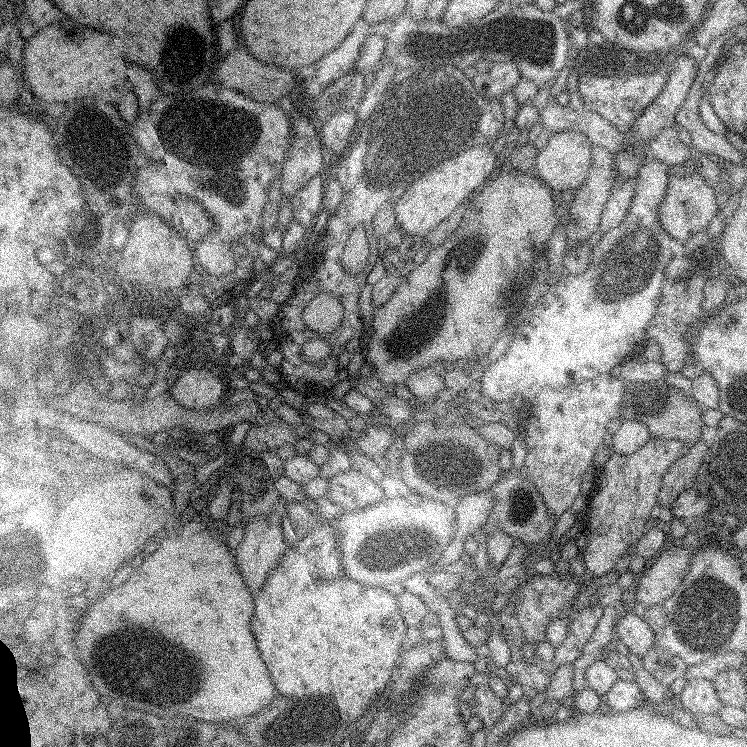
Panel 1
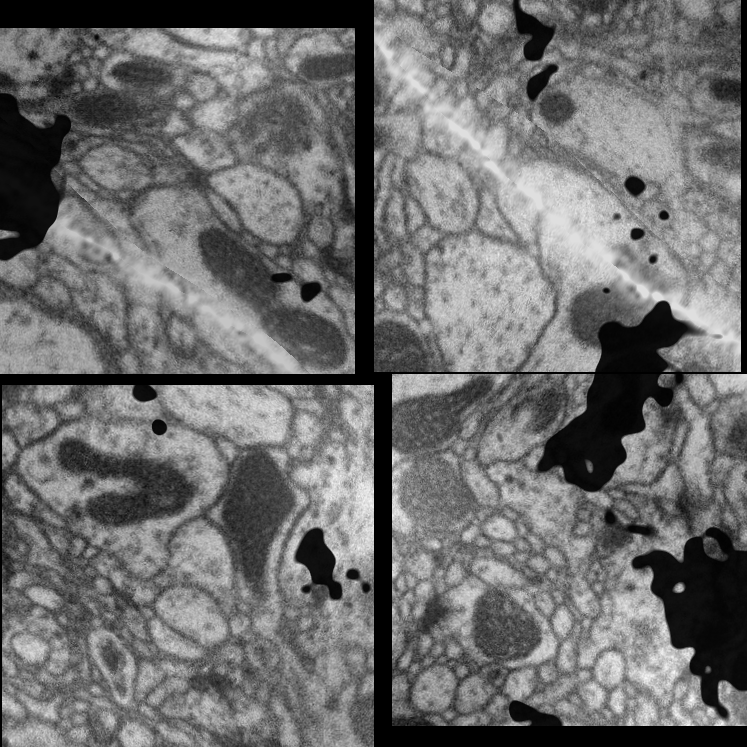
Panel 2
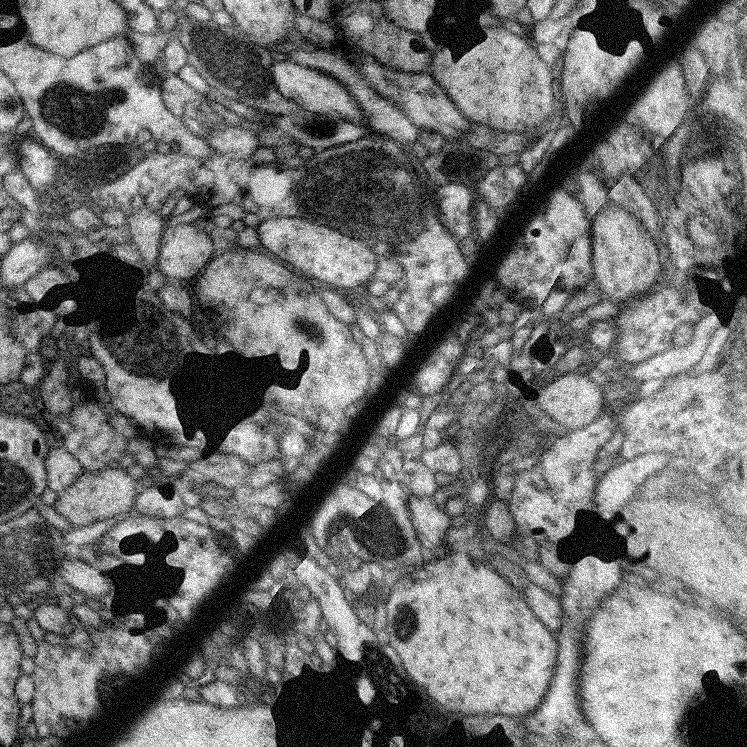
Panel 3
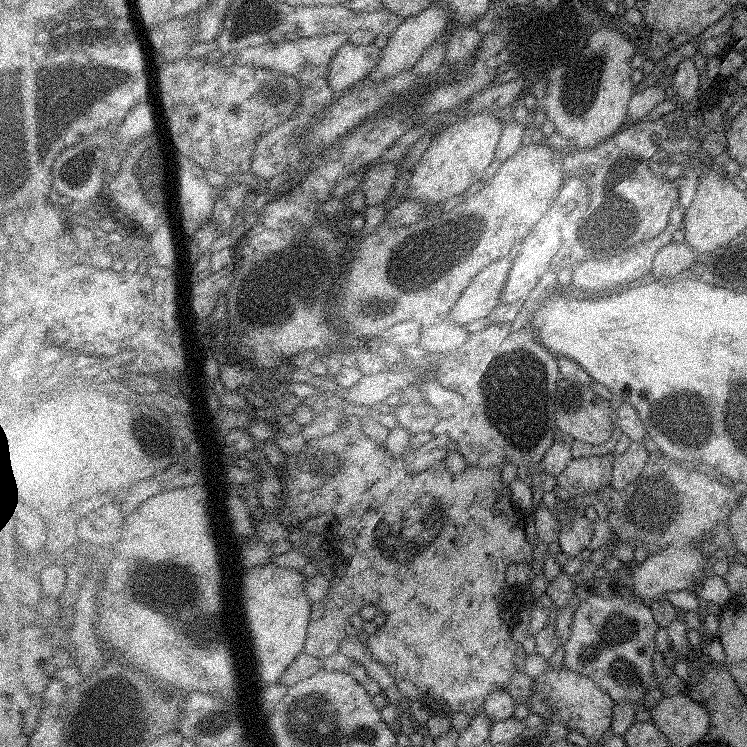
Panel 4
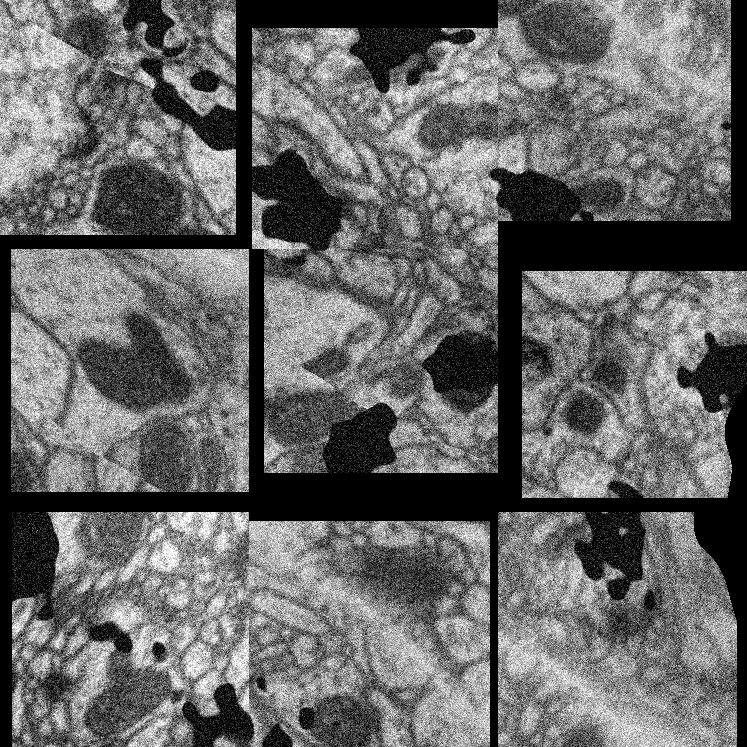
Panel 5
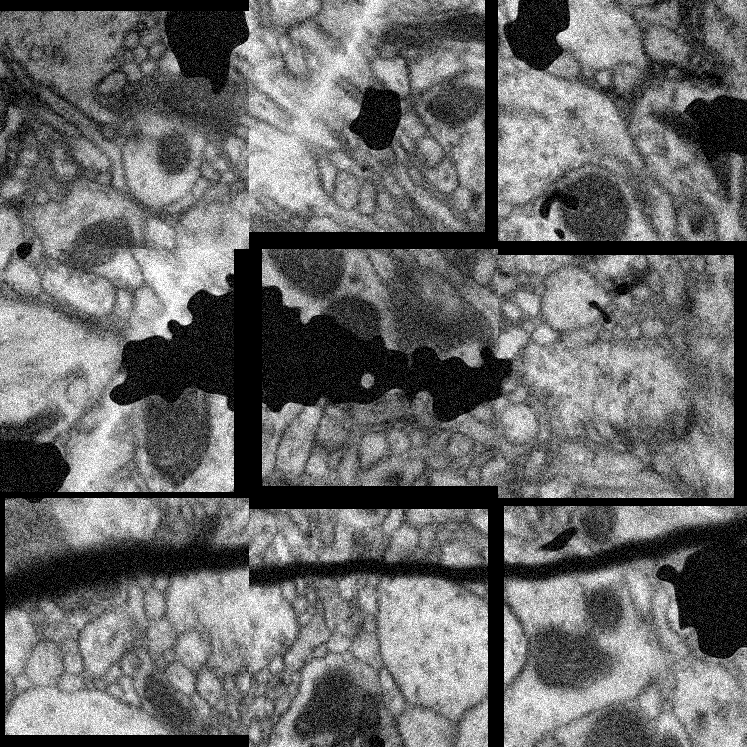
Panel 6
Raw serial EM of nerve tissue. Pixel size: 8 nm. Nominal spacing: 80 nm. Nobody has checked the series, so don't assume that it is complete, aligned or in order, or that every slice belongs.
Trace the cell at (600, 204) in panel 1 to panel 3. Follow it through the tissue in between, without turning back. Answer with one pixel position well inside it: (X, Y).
(147, 228)

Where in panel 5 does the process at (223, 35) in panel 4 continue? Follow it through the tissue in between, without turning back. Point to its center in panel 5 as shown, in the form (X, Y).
(337, 74)

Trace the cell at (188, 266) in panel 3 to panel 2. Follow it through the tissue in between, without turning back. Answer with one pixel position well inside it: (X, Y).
(115, 168)

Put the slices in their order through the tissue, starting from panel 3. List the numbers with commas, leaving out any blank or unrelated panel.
3, 1, 2, 5, 6, 4

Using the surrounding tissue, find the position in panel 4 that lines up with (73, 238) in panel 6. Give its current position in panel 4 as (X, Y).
(642, 212)

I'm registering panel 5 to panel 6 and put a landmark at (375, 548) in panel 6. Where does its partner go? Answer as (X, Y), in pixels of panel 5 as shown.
(121, 1)

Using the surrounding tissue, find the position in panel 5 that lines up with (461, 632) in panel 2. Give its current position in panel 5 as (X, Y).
(69, 710)

